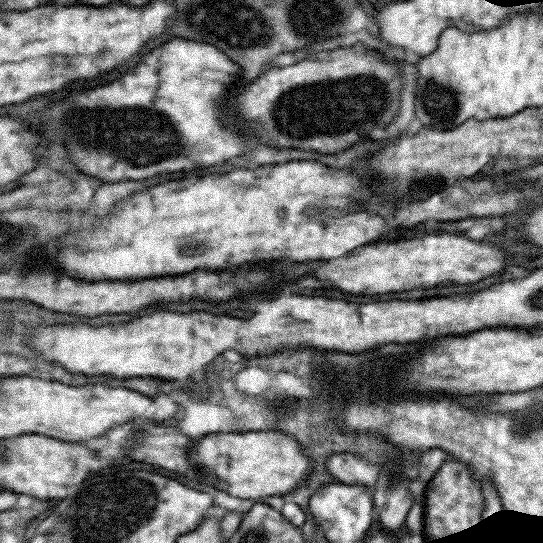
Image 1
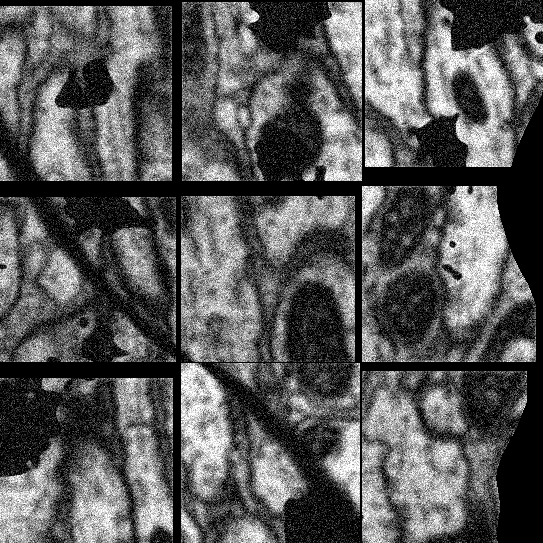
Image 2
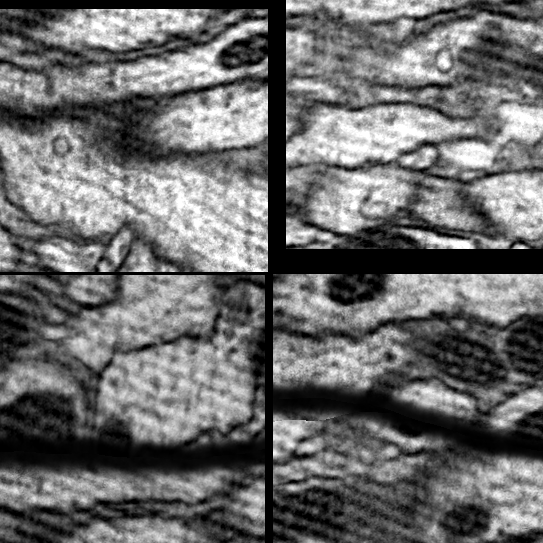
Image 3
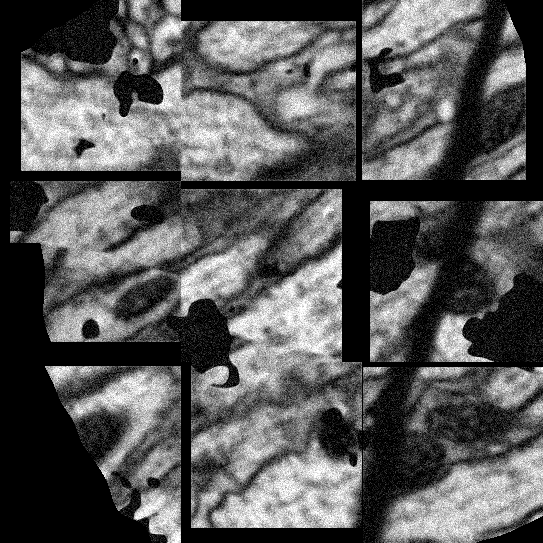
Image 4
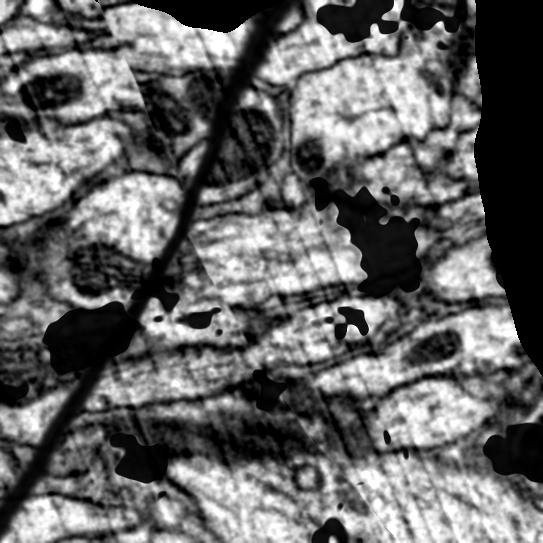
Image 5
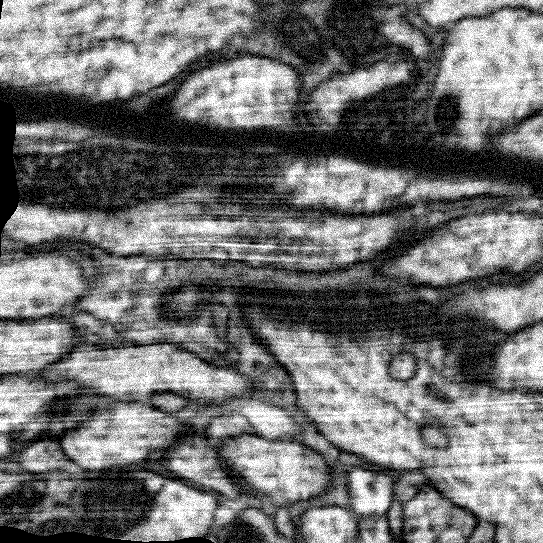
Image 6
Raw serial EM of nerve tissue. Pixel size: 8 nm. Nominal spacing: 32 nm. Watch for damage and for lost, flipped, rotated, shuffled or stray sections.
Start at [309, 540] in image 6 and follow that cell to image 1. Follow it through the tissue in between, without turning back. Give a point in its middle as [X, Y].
[345, 512]

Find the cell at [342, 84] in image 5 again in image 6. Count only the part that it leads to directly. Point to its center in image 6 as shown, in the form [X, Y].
[489, 70]

